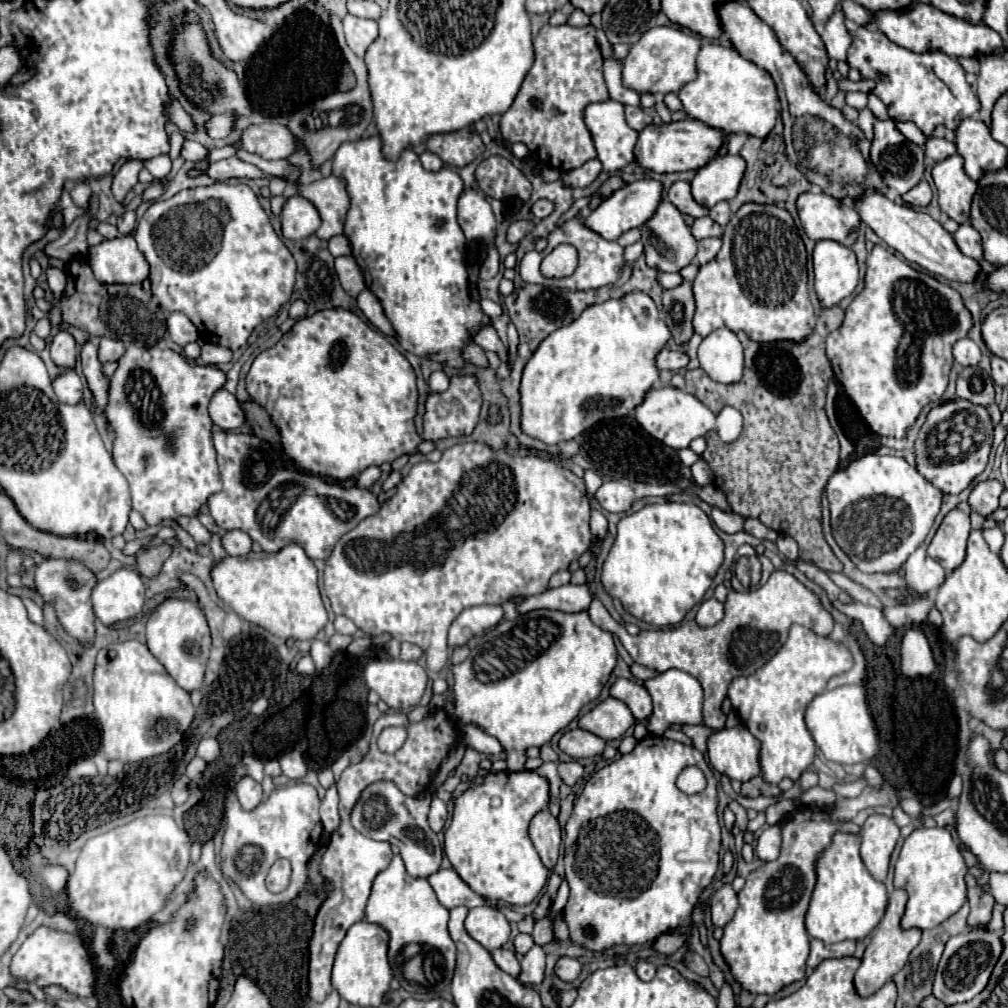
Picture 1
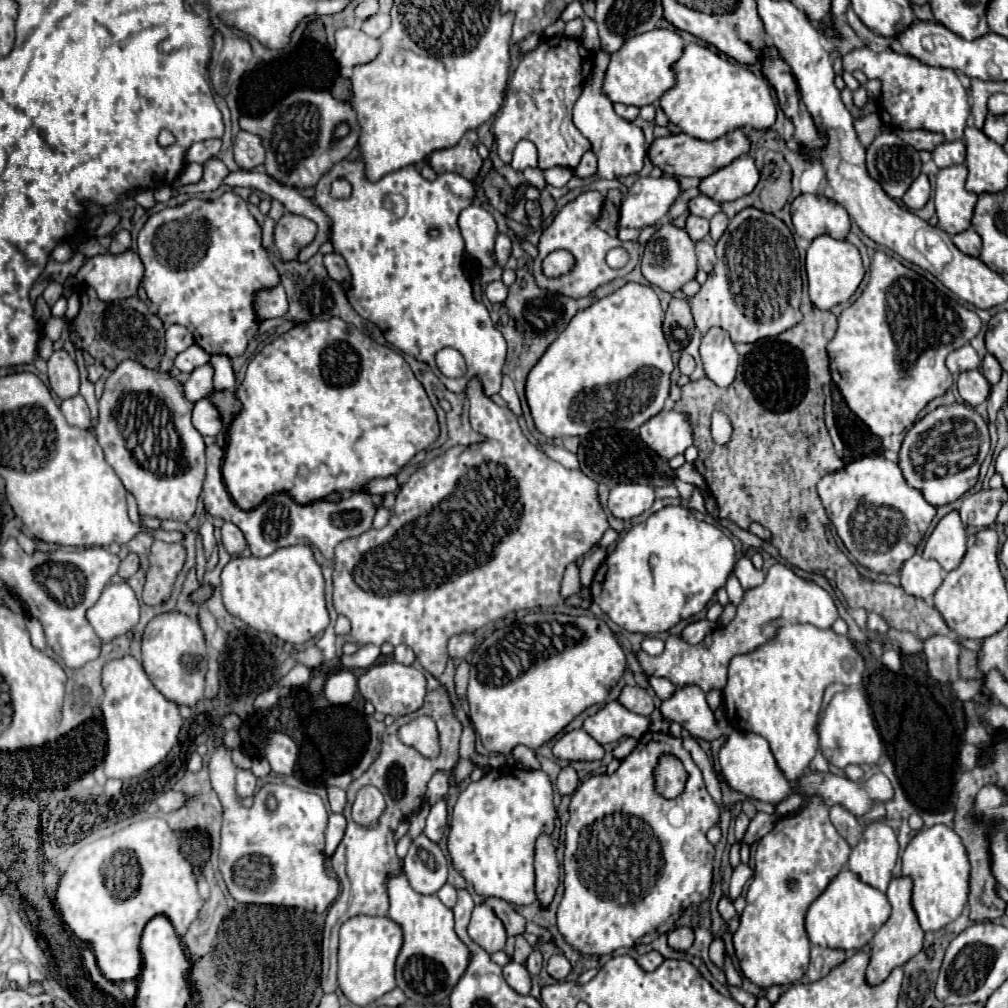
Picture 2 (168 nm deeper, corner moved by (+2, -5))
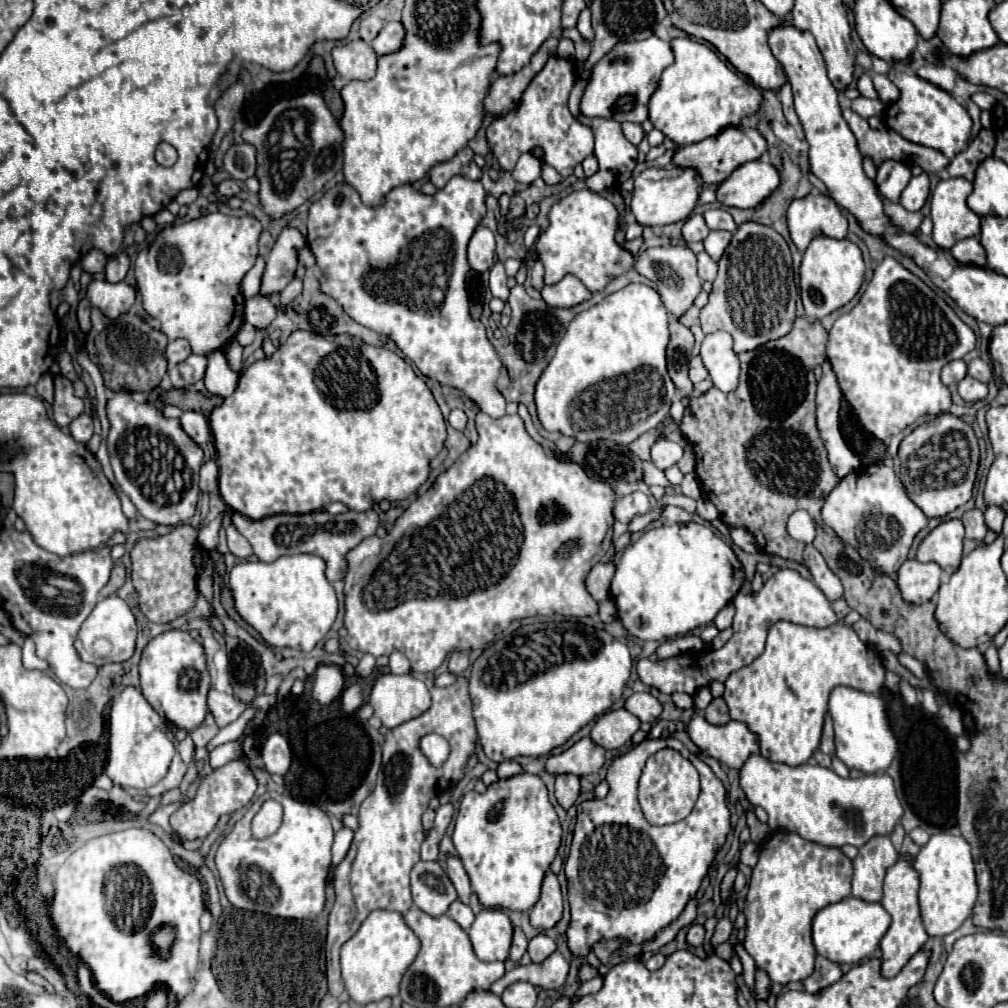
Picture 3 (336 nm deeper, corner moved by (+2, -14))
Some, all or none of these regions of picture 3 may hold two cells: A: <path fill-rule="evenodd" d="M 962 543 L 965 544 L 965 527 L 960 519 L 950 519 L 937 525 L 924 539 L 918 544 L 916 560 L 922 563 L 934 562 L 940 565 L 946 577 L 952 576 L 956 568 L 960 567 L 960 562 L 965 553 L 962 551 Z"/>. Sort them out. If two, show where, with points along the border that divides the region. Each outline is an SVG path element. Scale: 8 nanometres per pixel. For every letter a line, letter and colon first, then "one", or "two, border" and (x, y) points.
A: one

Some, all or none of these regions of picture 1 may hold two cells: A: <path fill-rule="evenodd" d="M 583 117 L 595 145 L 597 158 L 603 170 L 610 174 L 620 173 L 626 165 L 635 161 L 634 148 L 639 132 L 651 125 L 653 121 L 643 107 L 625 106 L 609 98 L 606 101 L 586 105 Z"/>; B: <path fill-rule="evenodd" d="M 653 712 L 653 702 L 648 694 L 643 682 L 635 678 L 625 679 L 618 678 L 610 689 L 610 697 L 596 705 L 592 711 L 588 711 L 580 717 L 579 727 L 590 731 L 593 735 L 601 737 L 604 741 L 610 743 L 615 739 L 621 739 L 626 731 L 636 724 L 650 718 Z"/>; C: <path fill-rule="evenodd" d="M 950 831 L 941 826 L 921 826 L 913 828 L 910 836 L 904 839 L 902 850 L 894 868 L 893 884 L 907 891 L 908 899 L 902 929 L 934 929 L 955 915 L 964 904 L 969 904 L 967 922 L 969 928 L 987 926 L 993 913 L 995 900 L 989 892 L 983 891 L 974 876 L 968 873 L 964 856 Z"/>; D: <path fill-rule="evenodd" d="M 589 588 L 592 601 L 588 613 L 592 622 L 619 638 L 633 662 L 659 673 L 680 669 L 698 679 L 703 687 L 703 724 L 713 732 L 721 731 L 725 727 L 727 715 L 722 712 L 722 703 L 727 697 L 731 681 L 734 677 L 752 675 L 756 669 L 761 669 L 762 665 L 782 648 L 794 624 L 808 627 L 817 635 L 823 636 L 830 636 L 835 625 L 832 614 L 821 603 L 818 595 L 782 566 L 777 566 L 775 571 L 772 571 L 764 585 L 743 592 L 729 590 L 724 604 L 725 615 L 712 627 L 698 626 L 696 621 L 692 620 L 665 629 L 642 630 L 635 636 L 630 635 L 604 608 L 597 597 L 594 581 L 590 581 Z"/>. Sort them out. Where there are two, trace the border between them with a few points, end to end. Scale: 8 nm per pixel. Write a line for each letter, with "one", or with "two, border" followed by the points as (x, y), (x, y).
A: two, border (625, 106), (624, 118), (638, 132)
B: two, border (610, 696), (621, 700), (637, 720)
C: two, border (967, 872), (964, 876), (967, 903)
D: one

